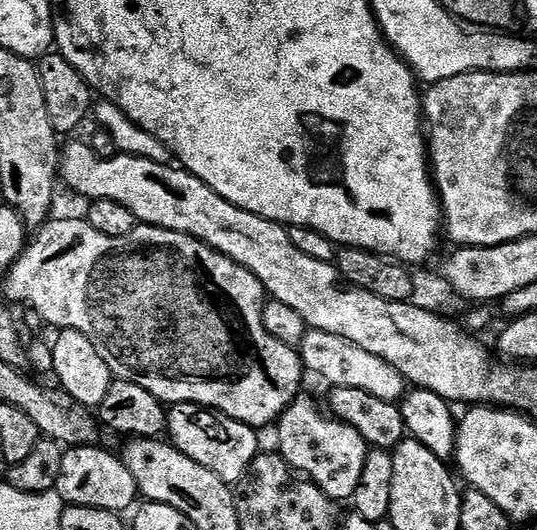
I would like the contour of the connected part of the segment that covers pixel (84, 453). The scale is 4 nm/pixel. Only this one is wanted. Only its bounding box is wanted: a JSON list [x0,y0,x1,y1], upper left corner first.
[56,444,139,514]

